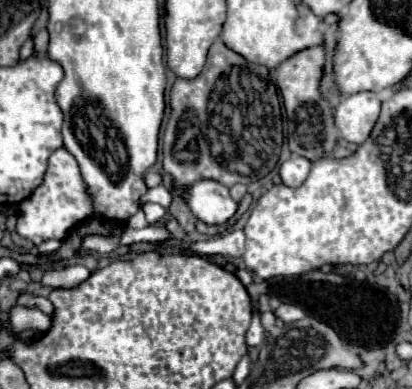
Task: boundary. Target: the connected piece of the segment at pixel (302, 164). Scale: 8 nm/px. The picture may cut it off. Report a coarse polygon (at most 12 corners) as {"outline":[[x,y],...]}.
{"outline":[[299,155],[289,157],[279,175],[283,185],[301,187],[311,163]]}

